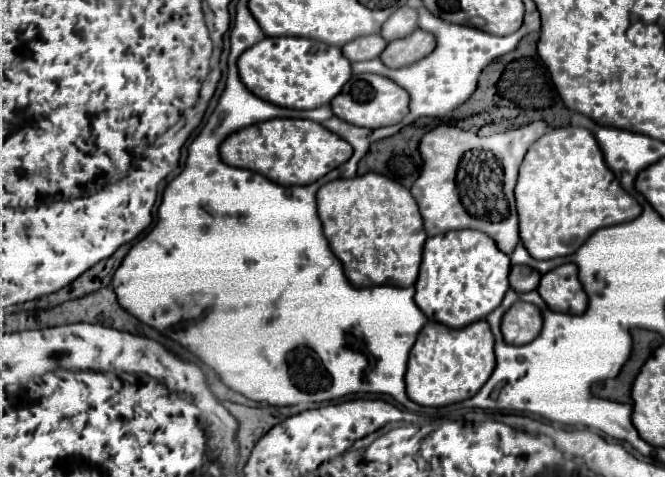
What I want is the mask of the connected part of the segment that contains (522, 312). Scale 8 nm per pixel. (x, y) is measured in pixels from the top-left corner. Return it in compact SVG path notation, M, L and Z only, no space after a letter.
M516 301L502 319L504 341L510 345L526 345L542 331L542 313L536 305Z

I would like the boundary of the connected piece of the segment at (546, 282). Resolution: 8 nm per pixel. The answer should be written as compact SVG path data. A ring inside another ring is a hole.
M564 263L542 275L538 293L552 311L584 313L588 307L588 297L578 281L578 267L574 263Z

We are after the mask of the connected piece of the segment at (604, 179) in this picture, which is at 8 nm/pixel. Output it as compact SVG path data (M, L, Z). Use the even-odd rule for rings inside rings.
M560 127L542 135L528 149L520 165L520 177L516 185L516 211L520 219L520 239L528 253L534 259L554 259L578 251L578 247L582 247L582 243L596 229L636 219L642 213L642 207L622 189L620 181L606 167L602 149L590 131L584 127Z

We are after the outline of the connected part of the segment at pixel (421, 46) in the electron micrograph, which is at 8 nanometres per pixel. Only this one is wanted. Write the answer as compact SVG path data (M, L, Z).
M418 29L406 39L390 41L386 51L382 51L380 59L392 69L400 69L424 59L434 51L434 47L436 47L436 37L424 29Z

